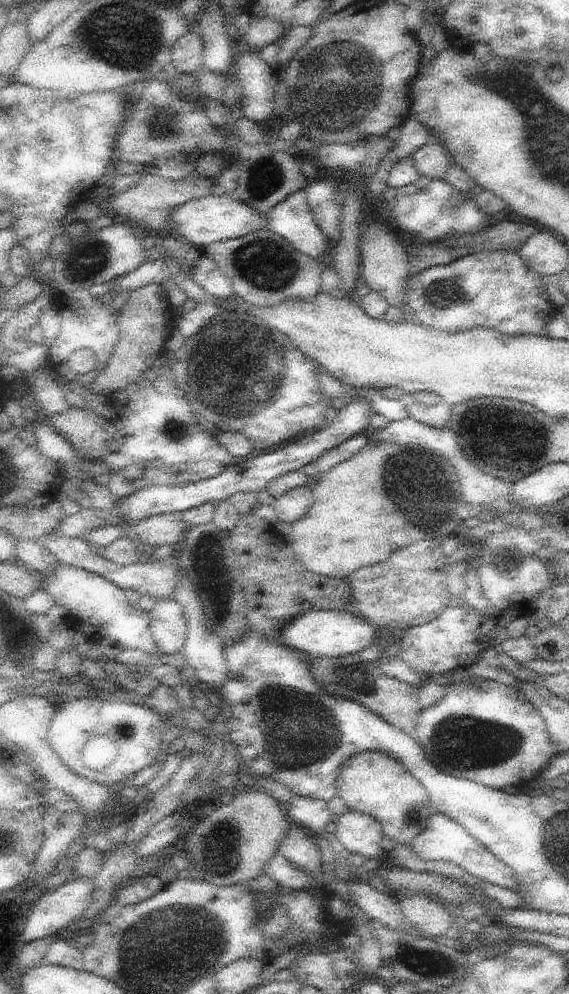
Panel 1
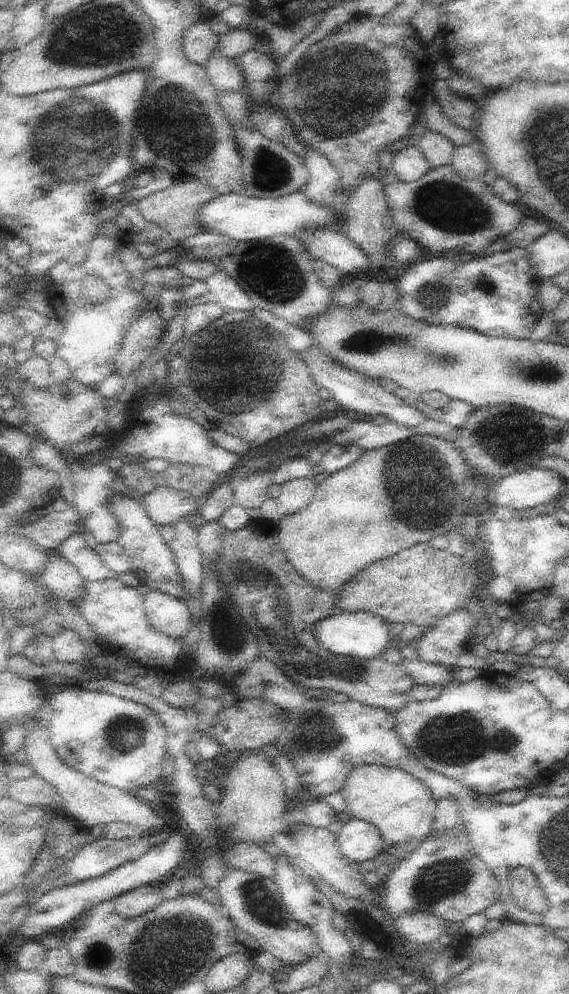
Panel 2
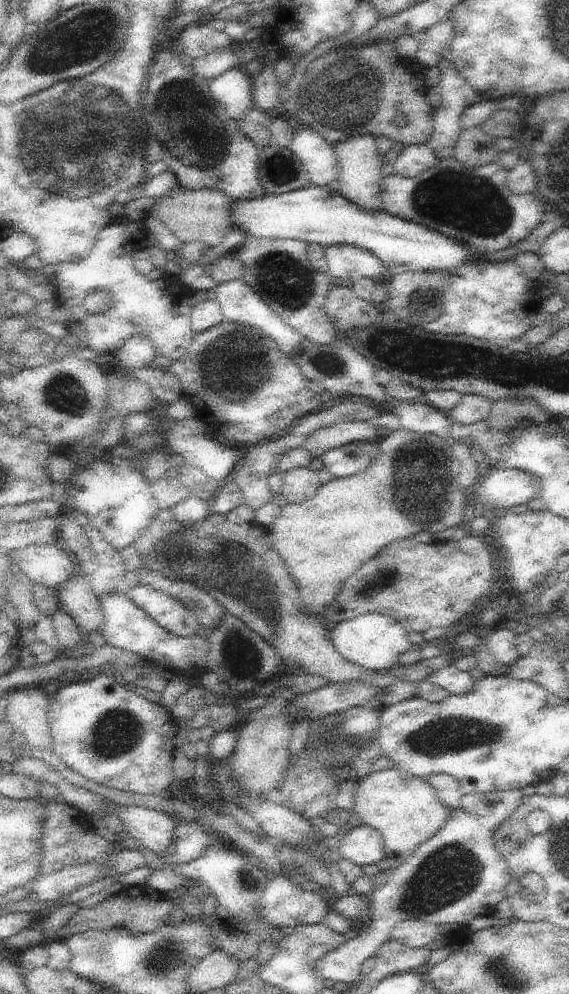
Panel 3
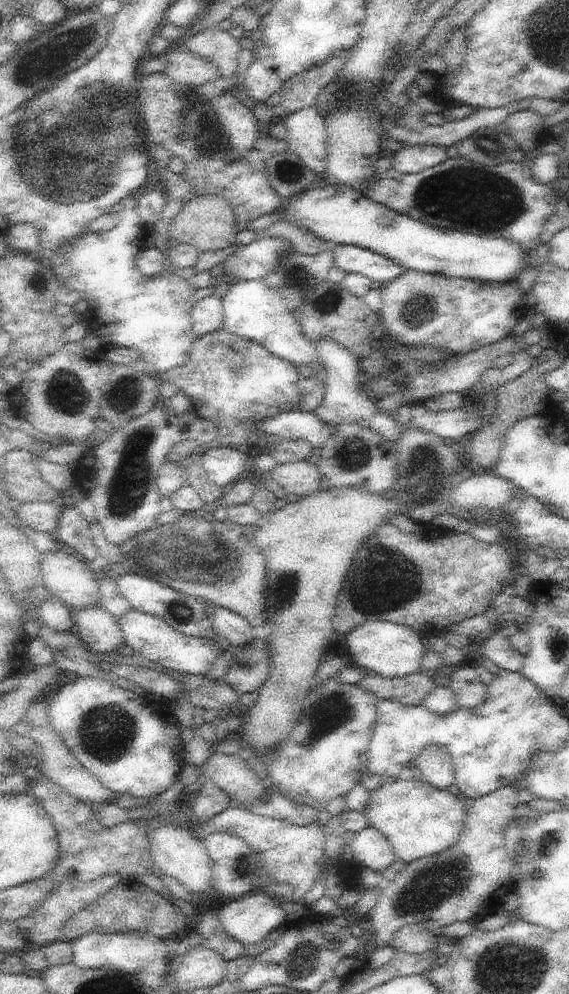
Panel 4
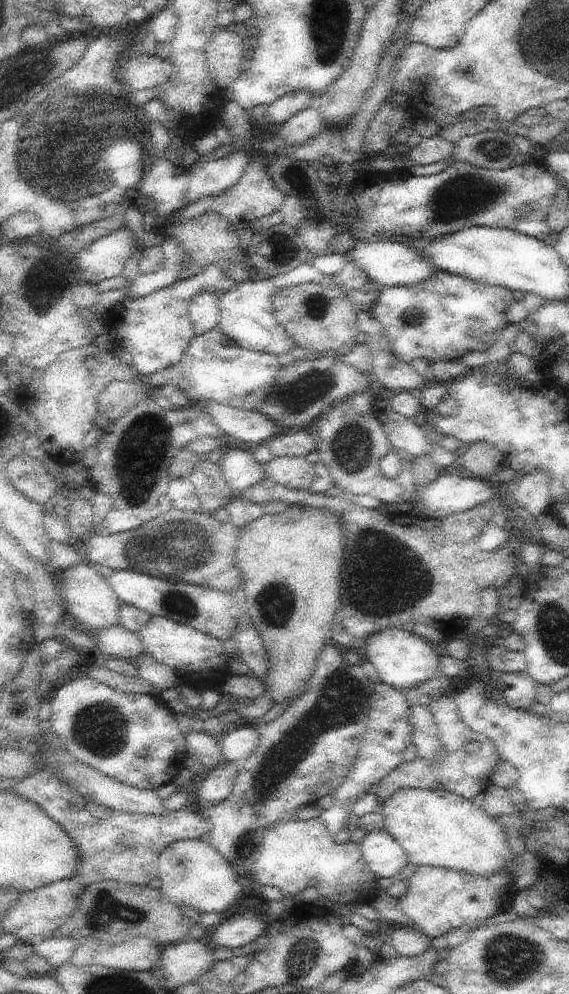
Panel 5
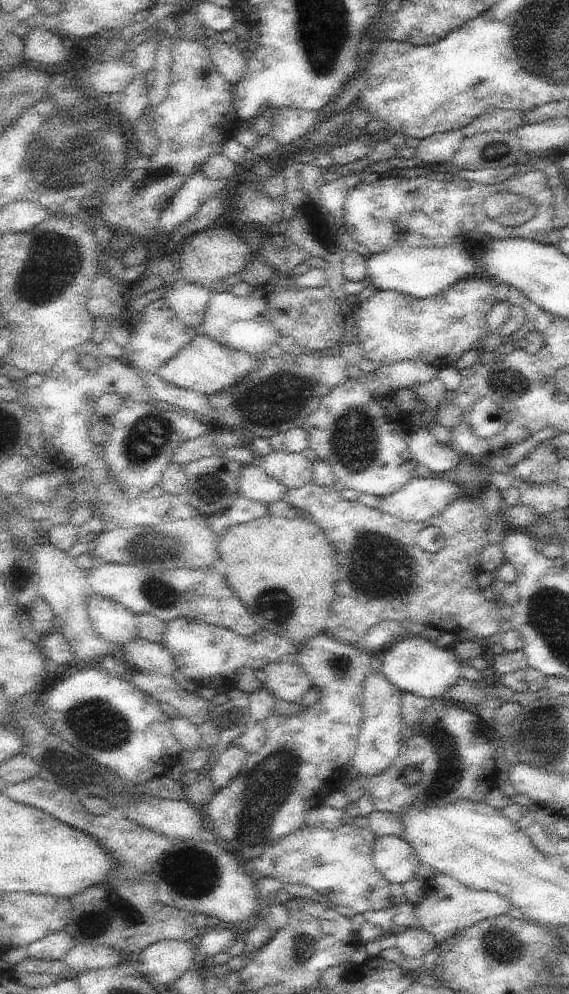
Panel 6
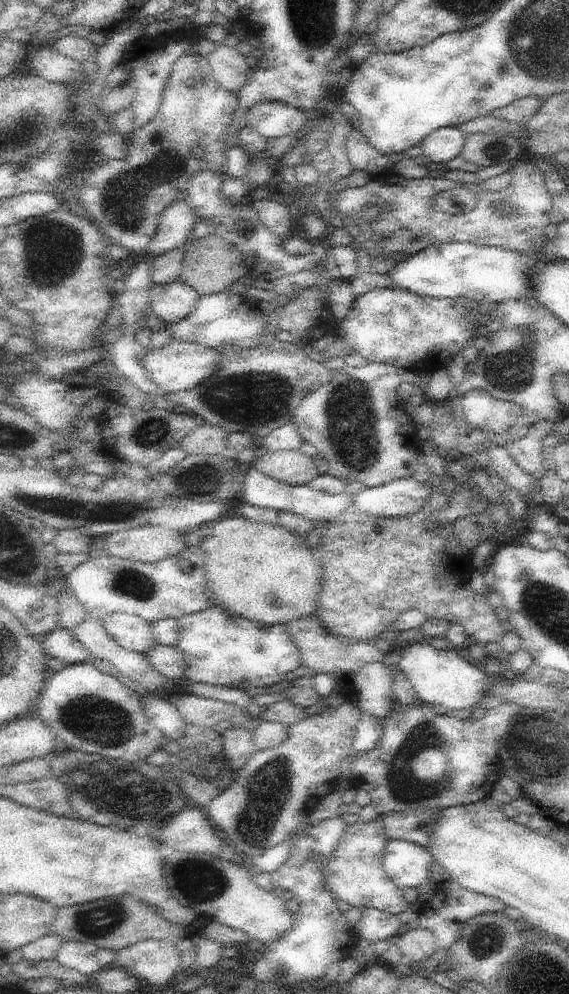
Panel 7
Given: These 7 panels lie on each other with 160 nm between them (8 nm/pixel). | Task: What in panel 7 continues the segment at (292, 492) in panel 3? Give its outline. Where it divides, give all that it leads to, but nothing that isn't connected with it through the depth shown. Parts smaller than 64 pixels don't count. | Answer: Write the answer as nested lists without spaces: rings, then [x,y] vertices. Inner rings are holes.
[[[263,450],[252,466],[289,485],[308,485],[319,475],[314,459],[300,450]]]

